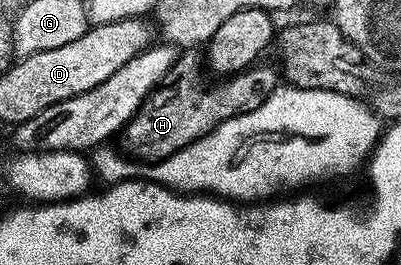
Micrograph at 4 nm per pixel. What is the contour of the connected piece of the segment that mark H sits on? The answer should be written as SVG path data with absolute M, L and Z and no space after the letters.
M186 47L176 57L159 88L159 92L169 97L166 100L147 99L120 133L124 155L137 162L166 160L208 132L214 132L224 120L259 110L259 106L263 106L263 102L267 102L269 95L279 87L278 69L276 72L263 62L236 75L214 79L214 84L201 73L201 68L203 70L203 56L196 47Z

